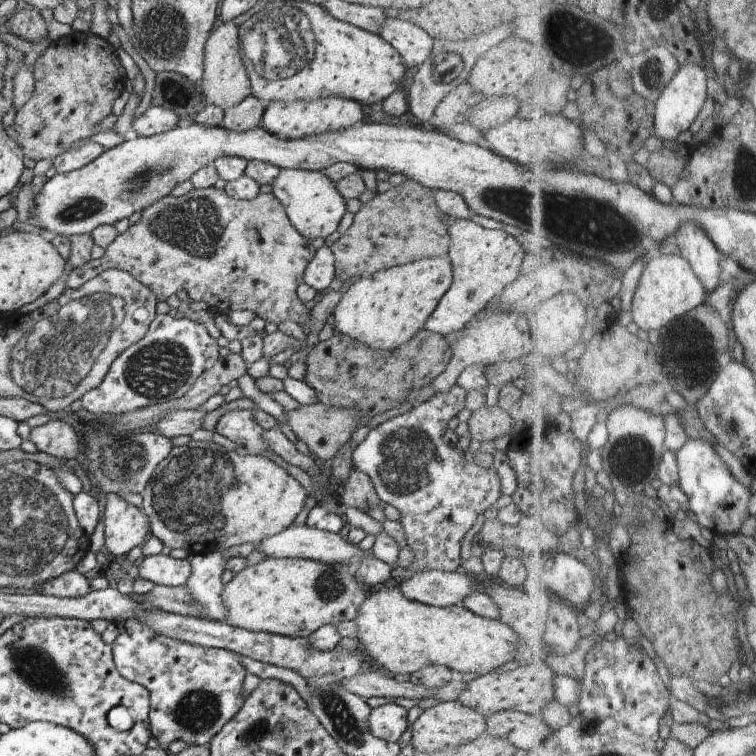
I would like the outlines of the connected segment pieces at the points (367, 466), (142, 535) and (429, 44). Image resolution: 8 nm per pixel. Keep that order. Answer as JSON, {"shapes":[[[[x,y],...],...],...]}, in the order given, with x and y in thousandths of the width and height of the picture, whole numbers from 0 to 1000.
{"shapes":[[[[602,508],[590,519],[577,521],[545,542],[505,558],[489,569],[467,597],[467,619],[491,632],[507,668],[519,667],[529,677],[529,690],[540,713],[540,726],[548,733],[548,743],[534,757],[533,766],[563,754],[603,754],[610,747],[611,712],[628,693],[632,683],[671,659],[676,639],[665,615],[642,620],[630,612],[622,612],[585,579],[593,566],[593,558],[615,540],[616,522],[616,516]]],[[[146,653],[139,668],[139,731],[153,737],[188,722],[197,701],[197,692],[188,675],[165,664],[153,653]]],[[[513,24],[500,45],[526,67],[538,90],[561,85],[571,69],[574,52],[540,26]]]]}

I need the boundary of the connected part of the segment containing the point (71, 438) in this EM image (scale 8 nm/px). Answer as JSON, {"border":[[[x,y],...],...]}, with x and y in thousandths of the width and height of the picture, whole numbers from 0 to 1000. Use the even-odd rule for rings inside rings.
{"border":[[[82,556],[44,566],[38,582],[48,587],[50,597],[82,610],[108,608],[112,601],[111,586],[106,585],[103,574]]]}

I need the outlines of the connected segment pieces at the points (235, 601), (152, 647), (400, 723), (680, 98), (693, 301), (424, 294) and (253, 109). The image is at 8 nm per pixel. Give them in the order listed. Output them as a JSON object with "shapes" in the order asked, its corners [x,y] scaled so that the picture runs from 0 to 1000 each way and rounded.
{"shapes":[[[[356,738],[337,749],[324,750],[312,757],[312,762],[295,775],[295,794],[300,803],[302,827],[360,840],[378,843],[407,843],[430,827],[446,827],[460,820],[470,820],[474,808],[484,794],[484,782],[471,770],[468,753],[448,745],[430,746],[409,739]]],[[[176,819],[165,820],[156,828],[159,839],[147,852],[152,884],[163,897],[184,903],[197,914],[200,972],[209,978],[213,991],[221,995],[224,985],[235,979],[249,985],[276,985],[324,929],[320,913],[329,890],[317,877],[317,866],[300,858],[270,856],[217,843]]],[[[511,931],[491,939],[485,948],[489,970],[515,984],[534,980],[541,964],[537,958],[538,939],[526,931]]],[[[906,85],[905,90],[897,95],[886,116],[878,122],[876,132],[869,135],[870,148],[868,149],[868,172],[870,180],[874,180],[880,188],[889,190],[899,177],[913,172],[918,161],[923,159],[926,148],[931,146],[937,130],[939,130],[939,116],[937,116],[939,99],[934,95],[931,87],[922,85]]],[[[903,336],[874,337],[856,347],[845,369],[836,399],[839,425],[854,438],[873,437],[905,415],[926,413],[937,399],[938,389],[929,366],[923,365],[915,347]]],[[[594,337],[573,339],[474,369],[454,389],[439,422],[443,437],[495,463],[524,463],[561,435],[566,419],[595,376],[599,360]]],[[[329,126],[321,135],[298,146],[292,168],[296,171],[324,175],[345,167],[347,153],[354,138]]]]}

